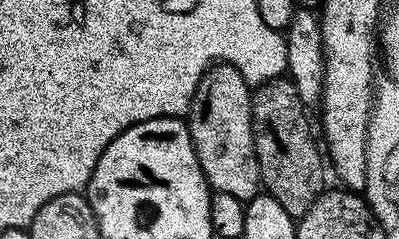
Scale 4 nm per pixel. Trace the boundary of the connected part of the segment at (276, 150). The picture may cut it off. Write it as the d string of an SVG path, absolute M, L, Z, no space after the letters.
M280 76L253 90L252 138L255 141L260 182L263 190L272 195L274 201L278 201L278 205L282 205L282 209L286 209L286 213L290 213L290 217L297 221L326 189L326 161L321 150L319 153L316 149L306 113L307 108L288 77Z

